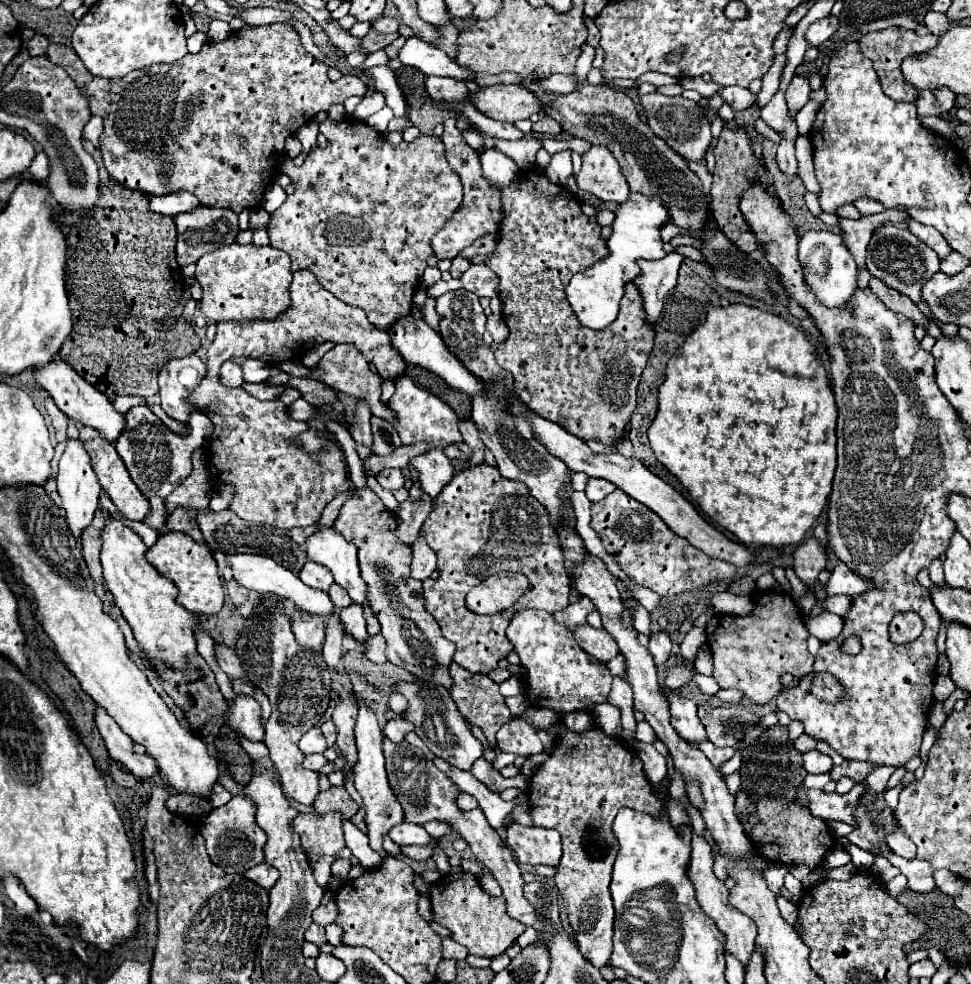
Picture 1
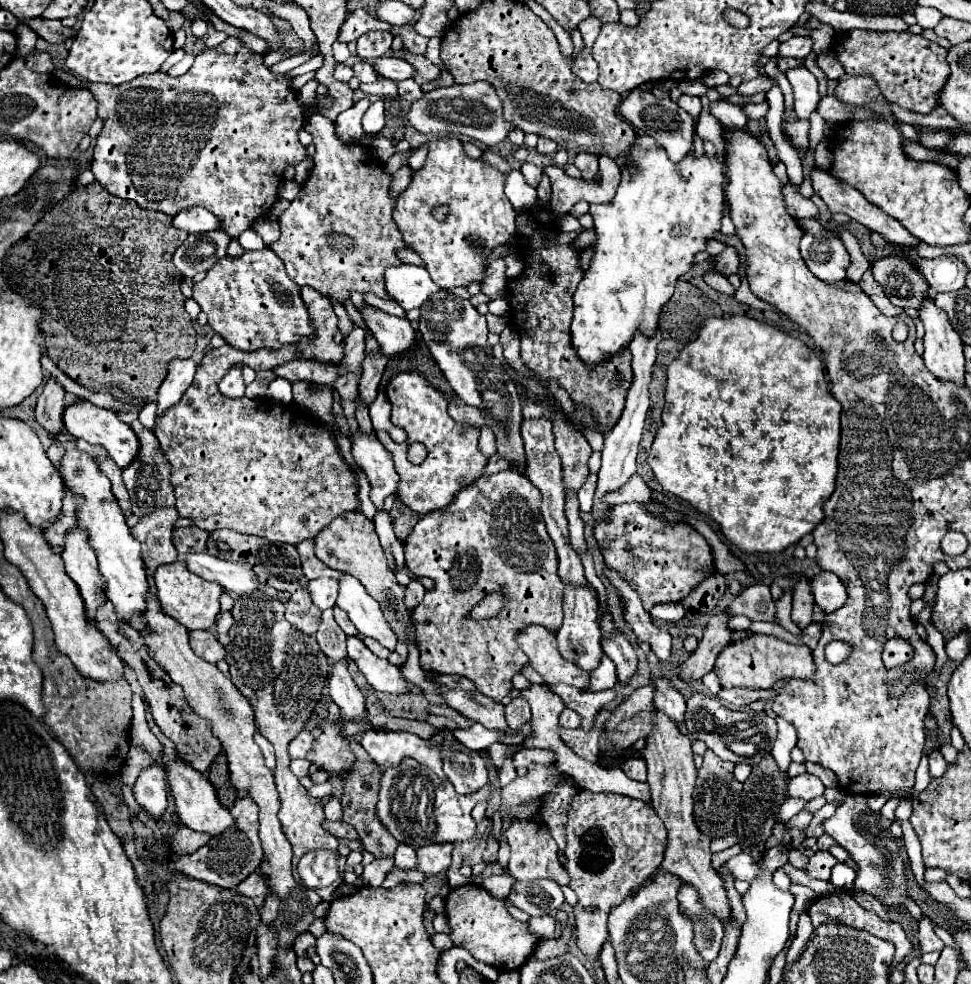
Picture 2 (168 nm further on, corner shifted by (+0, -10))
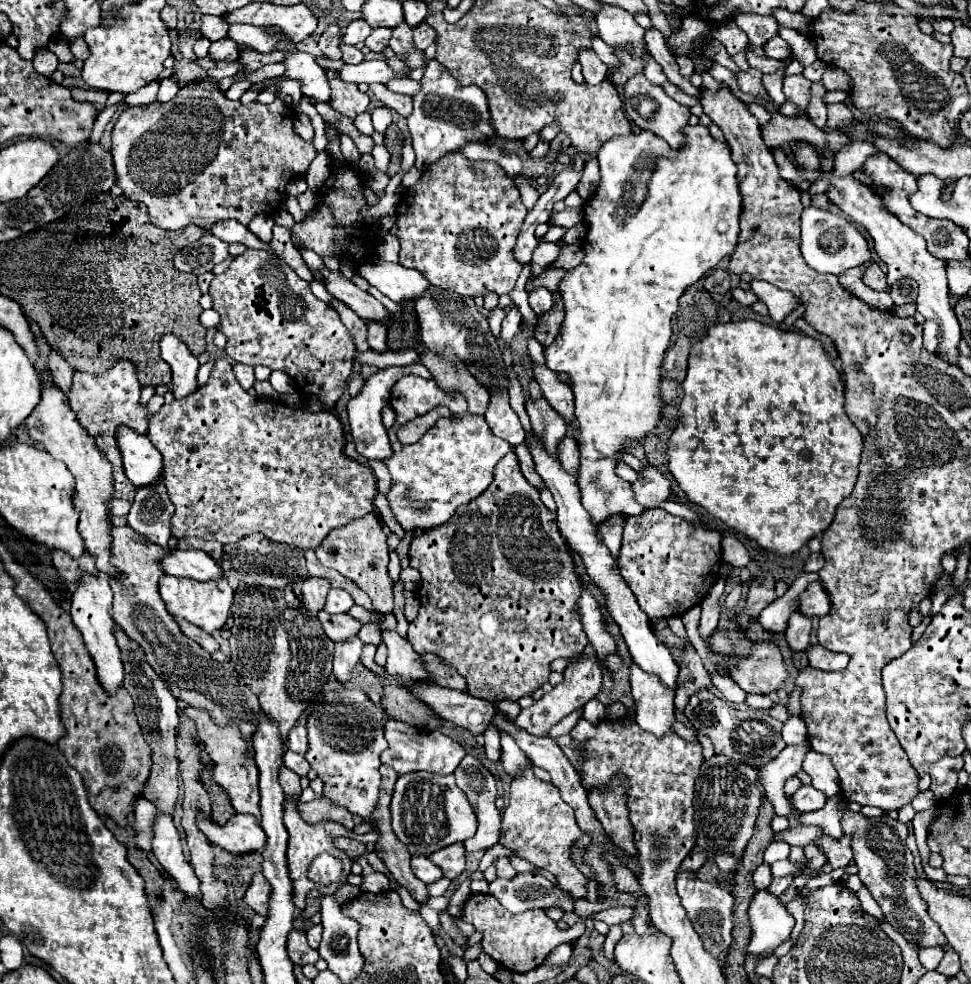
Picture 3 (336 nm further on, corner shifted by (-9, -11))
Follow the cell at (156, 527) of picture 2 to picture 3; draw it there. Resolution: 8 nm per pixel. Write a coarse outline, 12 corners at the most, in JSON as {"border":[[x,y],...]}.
{"border":[[111,528],[113,620],[185,704],[241,728],[259,700],[183,636],[159,596],[169,554]]}

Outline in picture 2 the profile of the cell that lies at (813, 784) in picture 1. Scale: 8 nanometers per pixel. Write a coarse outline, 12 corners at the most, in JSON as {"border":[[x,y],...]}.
{"border":[[786,799],[778,815],[780,823],[796,815],[804,799]]}

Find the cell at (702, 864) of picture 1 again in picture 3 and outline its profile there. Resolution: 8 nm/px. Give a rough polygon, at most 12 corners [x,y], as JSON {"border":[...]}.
{"border":[[629,666],[635,722],[663,736],[675,722],[673,692]]}

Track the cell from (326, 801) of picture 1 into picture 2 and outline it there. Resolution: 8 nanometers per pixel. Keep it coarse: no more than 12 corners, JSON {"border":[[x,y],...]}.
{"border":[[324,821],[322,827],[334,837],[356,841],[358,833],[350,823]]}

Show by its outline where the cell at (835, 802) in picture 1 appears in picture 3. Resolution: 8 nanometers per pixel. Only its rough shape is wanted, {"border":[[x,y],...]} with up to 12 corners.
{"border":[[845,812],[857,876],[907,942],[947,948],[907,826]]}

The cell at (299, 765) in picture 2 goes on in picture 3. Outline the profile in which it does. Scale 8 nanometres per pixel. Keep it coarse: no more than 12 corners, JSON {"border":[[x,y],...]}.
{"border":[[285,752],[283,760],[297,776],[307,776],[311,768],[301,754]]}

